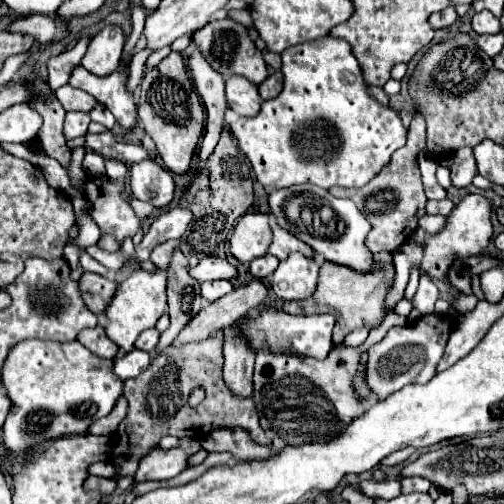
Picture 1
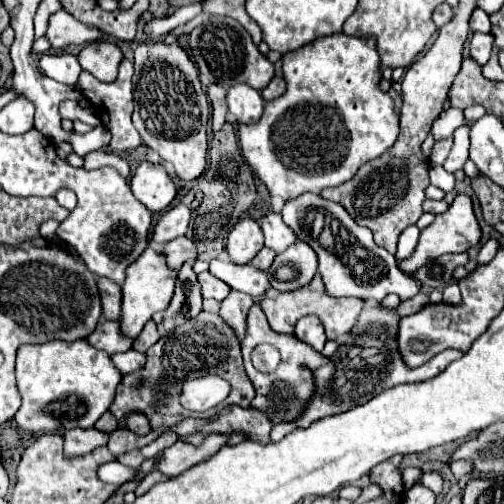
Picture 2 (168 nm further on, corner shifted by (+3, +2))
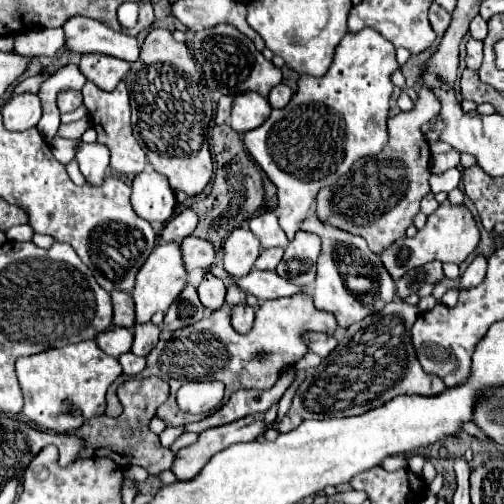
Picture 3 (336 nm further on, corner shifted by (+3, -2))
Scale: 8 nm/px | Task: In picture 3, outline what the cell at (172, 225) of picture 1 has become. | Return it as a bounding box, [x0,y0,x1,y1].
[161,208,197,242]

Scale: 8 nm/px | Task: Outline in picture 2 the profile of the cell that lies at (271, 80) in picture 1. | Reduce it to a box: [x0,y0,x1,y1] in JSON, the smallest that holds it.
[261,78,285,100]

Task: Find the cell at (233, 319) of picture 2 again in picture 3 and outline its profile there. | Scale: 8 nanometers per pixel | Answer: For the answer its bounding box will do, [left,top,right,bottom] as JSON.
[225,284,257,306]

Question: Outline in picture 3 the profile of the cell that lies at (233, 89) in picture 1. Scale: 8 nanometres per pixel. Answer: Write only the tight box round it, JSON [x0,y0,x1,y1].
[229,92,271,134]

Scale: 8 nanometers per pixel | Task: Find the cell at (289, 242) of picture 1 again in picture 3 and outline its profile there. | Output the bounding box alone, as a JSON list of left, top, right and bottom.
[249,212,289,248]

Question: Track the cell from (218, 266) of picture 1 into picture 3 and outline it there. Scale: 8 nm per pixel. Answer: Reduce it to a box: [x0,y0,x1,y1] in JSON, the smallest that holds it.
[229,270,305,300]

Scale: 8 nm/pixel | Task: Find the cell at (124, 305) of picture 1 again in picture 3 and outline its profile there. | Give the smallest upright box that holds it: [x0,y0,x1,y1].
[131,242,187,322]

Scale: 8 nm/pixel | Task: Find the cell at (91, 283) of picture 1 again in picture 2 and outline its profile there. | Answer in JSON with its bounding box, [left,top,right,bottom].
[97,278,121,320]

